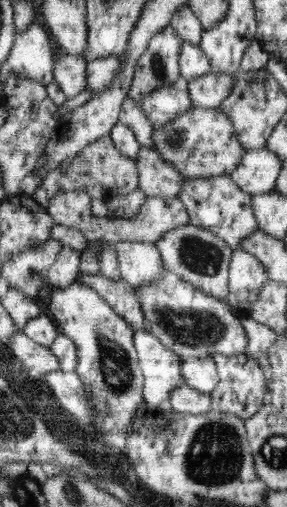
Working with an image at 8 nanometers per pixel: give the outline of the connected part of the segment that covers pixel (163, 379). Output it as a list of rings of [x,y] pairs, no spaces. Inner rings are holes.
[[[146,328],[135,332],[133,344],[145,379],[145,403],[157,411],[169,410],[171,389],[184,384],[181,378],[181,358]]]

